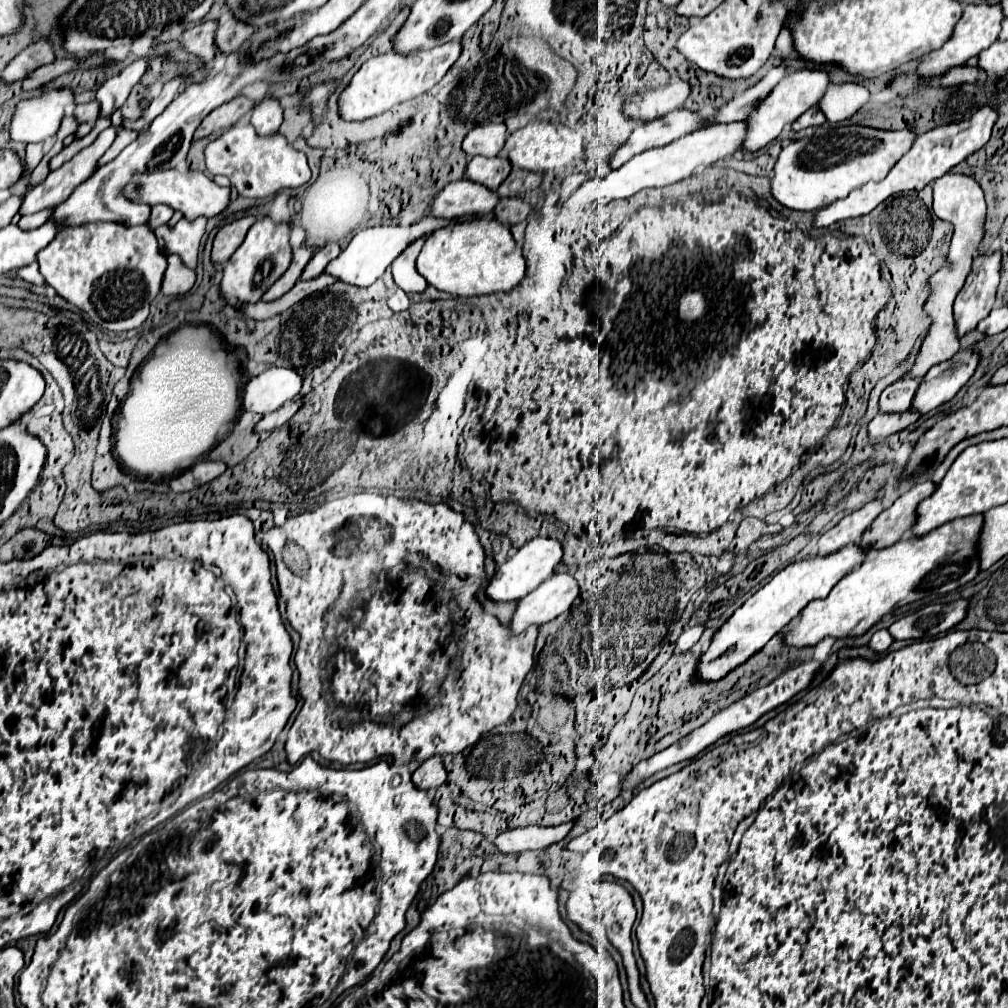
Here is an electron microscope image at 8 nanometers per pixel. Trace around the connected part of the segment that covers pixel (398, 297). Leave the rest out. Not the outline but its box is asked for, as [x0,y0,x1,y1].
[388,289,410,311]

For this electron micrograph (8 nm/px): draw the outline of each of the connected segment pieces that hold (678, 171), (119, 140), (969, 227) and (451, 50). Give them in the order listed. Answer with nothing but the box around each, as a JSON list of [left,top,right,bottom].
[[596,121,748,203],[100,127,138,165],[900,173,986,381],[338,41,460,121]]

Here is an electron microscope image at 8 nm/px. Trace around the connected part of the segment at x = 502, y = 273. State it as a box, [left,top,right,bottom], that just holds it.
[416,215,524,297]

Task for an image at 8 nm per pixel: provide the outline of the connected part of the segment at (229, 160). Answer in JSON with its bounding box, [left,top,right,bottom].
[204,121,312,197]

